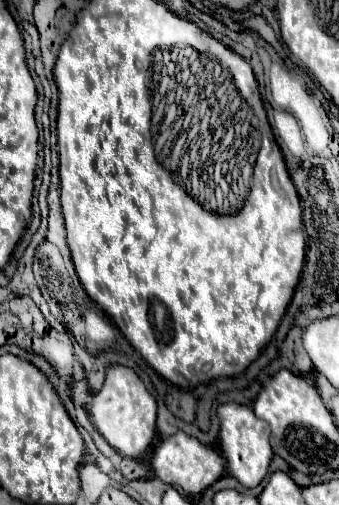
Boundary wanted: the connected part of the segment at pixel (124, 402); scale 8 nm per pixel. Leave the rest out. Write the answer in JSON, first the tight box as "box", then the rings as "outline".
{"box":[89,366,157,458],"outline":[[[109,366],[107,378],[101,392],[91,396],[89,414],[95,428],[105,436],[119,454],[127,454],[129,458],[141,458],[151,446],[157,436],[155,420],[157,420],[157,402],[145,390],[139,376],[127,366]]]}

